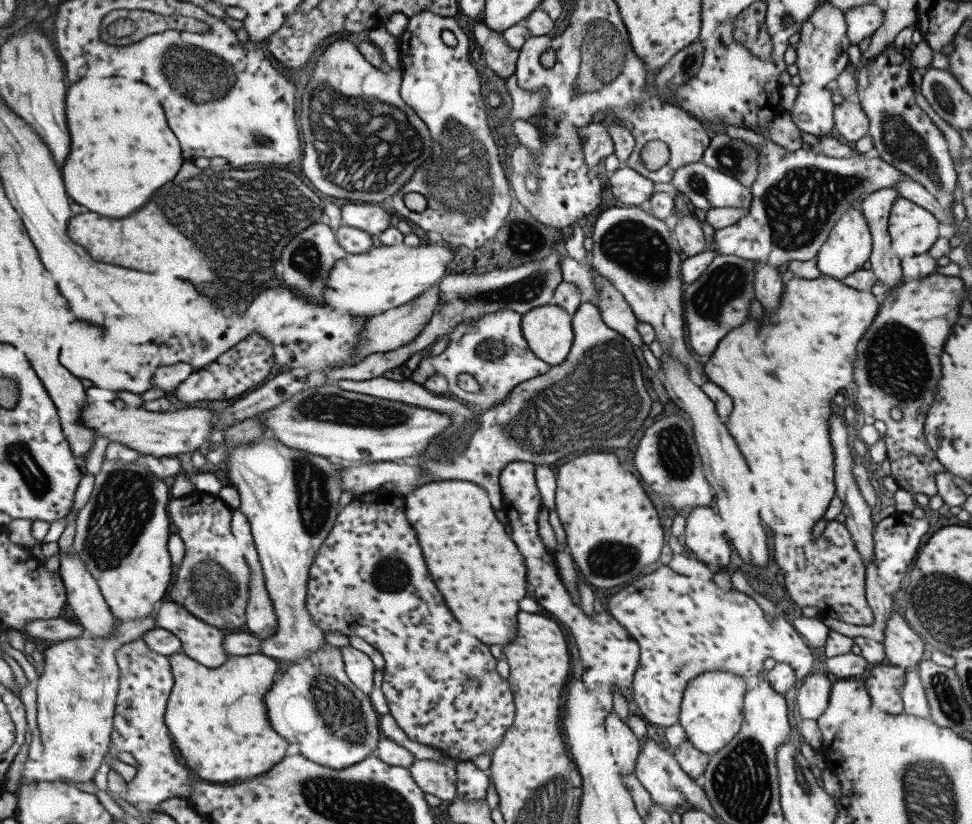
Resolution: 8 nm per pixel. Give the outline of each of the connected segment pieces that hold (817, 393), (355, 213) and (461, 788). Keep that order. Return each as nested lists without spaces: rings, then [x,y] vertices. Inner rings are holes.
[[[820,276],[815,279],[803,279],[793,277],[786,286],[784,286],[784,294],[782,294],[782,302],[778,306],[778,310],[774,310],[770,316],[764,314],[764,322],[758,324],[748,318],[742,326],[738,326],[736,330],[732,330],[730,334],[726,334],[726,338],[722,338],[722,342],[718,344],[718,348],[714,350],[714,354],[709,356],[710,360],[703,359],[703,369],[710,382],[718,384],[726,394],[730,394],[730,398],[734,398],[734,410],[728,416],[729,433],[736,440],[736,445],[739,451],[746,459],[750,481],[754,486],[754,494],[760,498],[756,500],[759,507],[759,515],[761,516],[762,524],[766,524],[772,532],[781,535],[792,535],[796,537],[808,537],[815,529],[819,529],[824,522],[824,513],[830,504],[836,492],[835,487],[835,456],[833,453],[832,444],[830,444],[830,427],[829,418],[831,417],[831,402],[832,398],[837,395],[838,390],[844,389],[848,384],[854,385],[852,376],[852,363],[855,359],[856,342],[863,337],[870,323],[876,318],[880,302],[876,300],[876,296],[870,292],[858,292],[846,286],[840,280],[832,277]]]
[[[346,204],[341,208],[342,224],[353,227],[370,235],[380,235],[390,228],[392,213],[381,204]]]
[[[458,761],[456,765],[456,795],[461,800],[486,798],[490,778],[472,761]]]

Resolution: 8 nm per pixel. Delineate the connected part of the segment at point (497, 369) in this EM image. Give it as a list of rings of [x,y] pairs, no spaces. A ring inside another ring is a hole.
[[[498,310],[484,313],[477,319],[461,322],[448,334],[445,334],[447,345],[444,351],[435,357],[424,357],[412,374],[412,380],[423,385],[431,376],[442,374],[448,381],[447,394],[465,401],[479,410],[488,410],[502,402],[515,386],[521,382],[546,374],[551,365],[540,360],[527,345],[521,331],[522,315],[514,310]],[[468,373],[474,376],[481,386],[480,392],[466,392],[456,384],[459,374]]]

